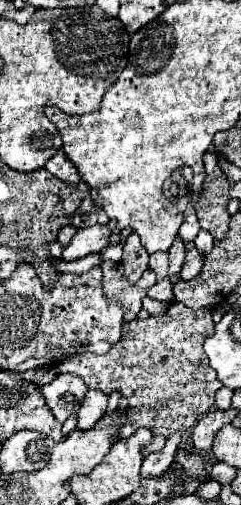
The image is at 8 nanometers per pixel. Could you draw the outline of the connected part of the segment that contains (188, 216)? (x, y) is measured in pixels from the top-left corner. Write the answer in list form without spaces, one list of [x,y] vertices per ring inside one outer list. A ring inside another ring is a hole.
[[[190,185],[188,189],[189,204],[185,210],[185,220],[183,220],[181,228],[179,228],[179,236],[181,236],[181,240],[185,240],[185,242],[189,242],[189,240],[195,240],[197,232],[201,230],[201,226],[199,226],[199,220],[197,220],[197,214],[195,214],[195,208],[193,208],[193,204],[191,204],[192,193],[192,185]]]

